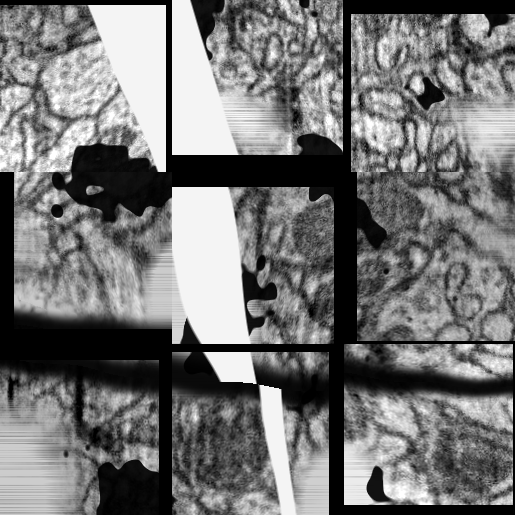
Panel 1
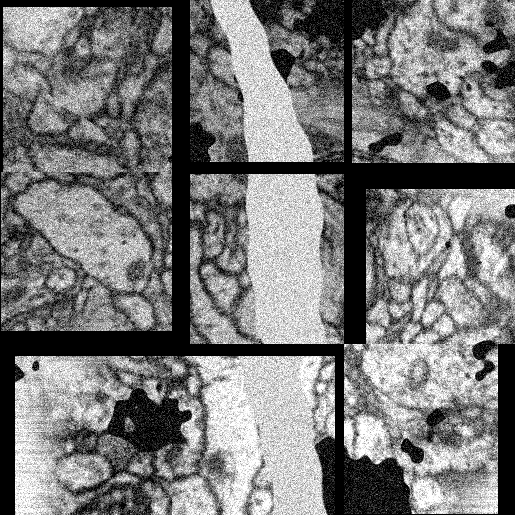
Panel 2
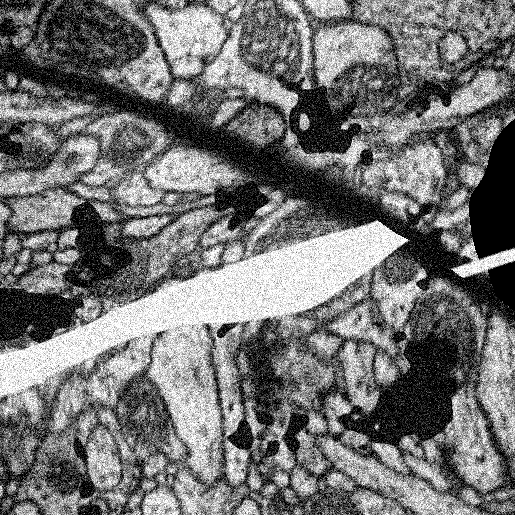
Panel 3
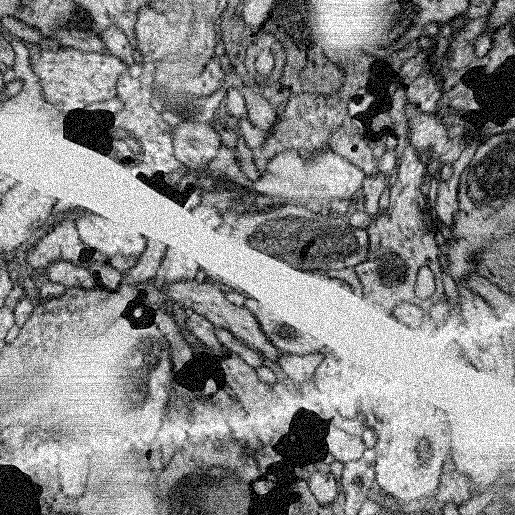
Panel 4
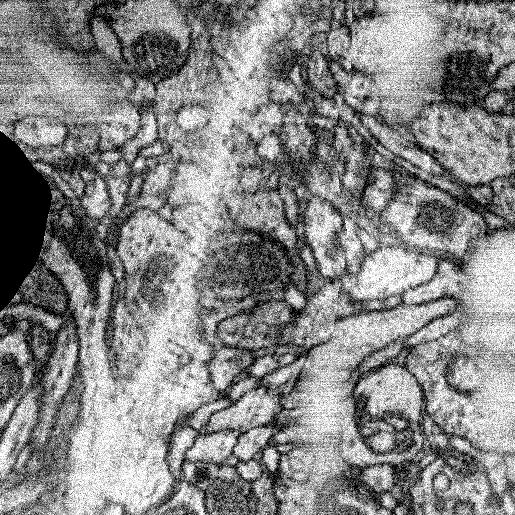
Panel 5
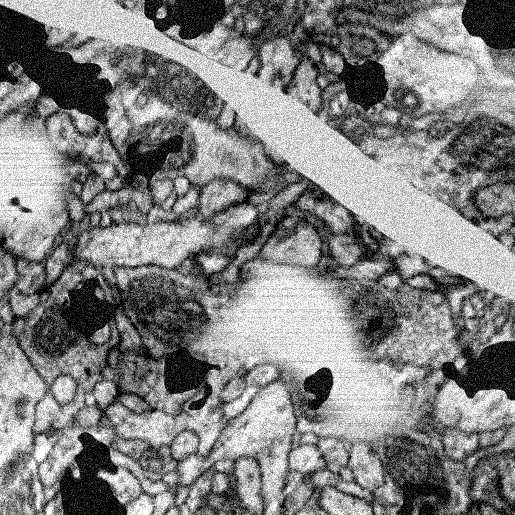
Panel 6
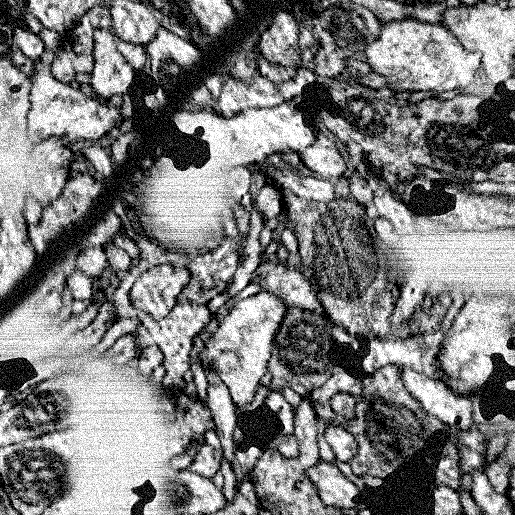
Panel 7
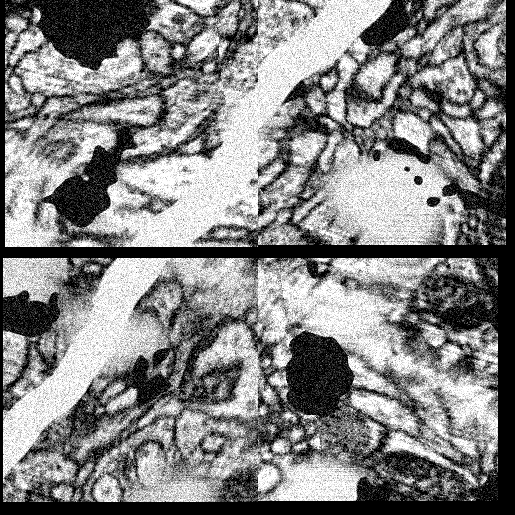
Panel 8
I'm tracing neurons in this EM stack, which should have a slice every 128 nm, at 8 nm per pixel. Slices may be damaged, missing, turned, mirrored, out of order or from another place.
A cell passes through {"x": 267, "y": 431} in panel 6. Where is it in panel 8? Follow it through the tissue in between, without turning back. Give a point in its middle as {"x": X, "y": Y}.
{"x": 233, "y": 344}

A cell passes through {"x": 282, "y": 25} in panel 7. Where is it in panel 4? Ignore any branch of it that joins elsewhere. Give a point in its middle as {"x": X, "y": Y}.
{"x": 210, "y": 3}

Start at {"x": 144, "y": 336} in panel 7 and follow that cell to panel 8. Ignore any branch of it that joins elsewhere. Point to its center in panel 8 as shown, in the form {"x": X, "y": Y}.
{"x": 340, "y": 220}

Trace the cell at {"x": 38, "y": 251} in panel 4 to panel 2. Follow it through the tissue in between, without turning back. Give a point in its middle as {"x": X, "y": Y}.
{"x": 16, "y": 169}

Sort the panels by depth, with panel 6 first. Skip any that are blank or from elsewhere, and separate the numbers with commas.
6, 7, 3, 8, 5, 4, 1, 2

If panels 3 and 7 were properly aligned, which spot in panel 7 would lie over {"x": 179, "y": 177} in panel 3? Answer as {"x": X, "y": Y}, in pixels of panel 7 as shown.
{"x": 302, "y": 137}

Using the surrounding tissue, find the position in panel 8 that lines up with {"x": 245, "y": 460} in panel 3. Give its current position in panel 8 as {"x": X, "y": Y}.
{"x": 264, "y": 429}

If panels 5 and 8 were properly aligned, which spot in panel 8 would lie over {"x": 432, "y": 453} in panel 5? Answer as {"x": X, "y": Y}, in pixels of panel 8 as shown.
{"x": 165, "y": 408}

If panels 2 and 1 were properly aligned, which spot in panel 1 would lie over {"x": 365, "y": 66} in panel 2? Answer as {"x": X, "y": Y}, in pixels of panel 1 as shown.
{"x": 438, "y": 111}

